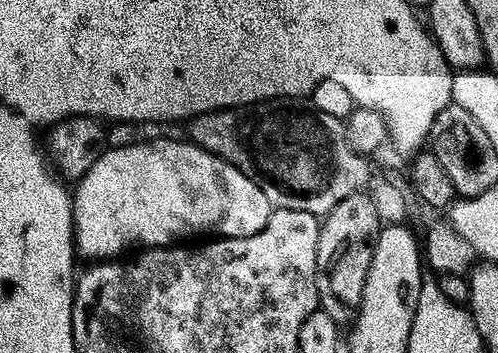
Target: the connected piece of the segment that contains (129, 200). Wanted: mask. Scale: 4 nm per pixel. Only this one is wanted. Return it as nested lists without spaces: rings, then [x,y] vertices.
[[[146,140],[143,144],[126,144],[123,148],[107,147],[102,155],[94,160],[92,167],[82,175],[81,180],[77,181],[75,188],[78,189],[73,189],[72,192],[74,202],[74,246],[79,257],[87,256],[87,261],[101,262],[121,257],[123,254],[129,253],[131,250],[141,249],[143,246],[174,246],[179,242],[189,241],[186,240],[189,236],[198,236],[194,238],[251,236],[260,230],[264,230],[272,207],[260,184],[256,183],[254,179],[246,177],[236,165],[229,164],[228,161],[212,155],[211,152],[206,152],[193,142],[183,140]]]

